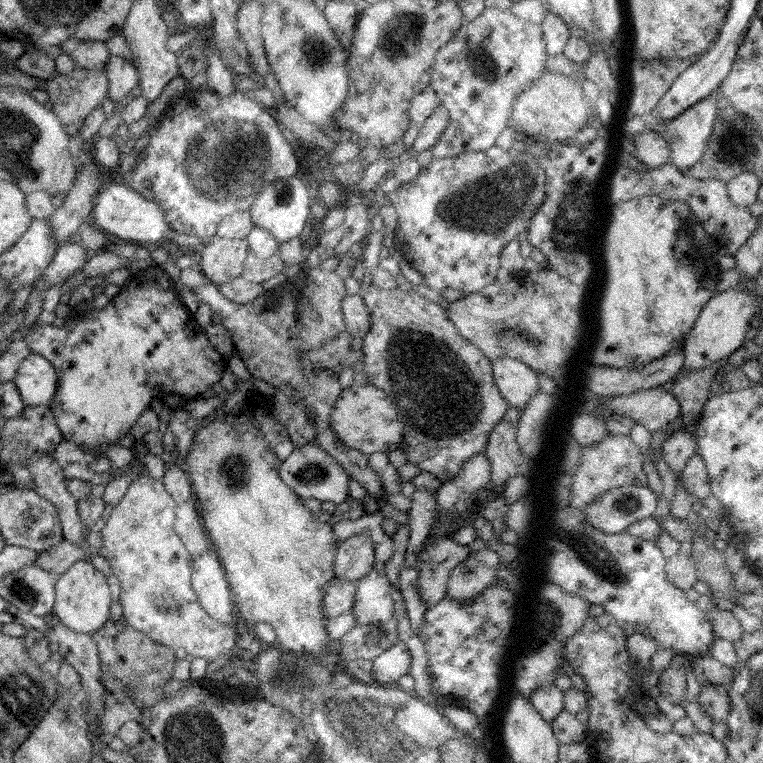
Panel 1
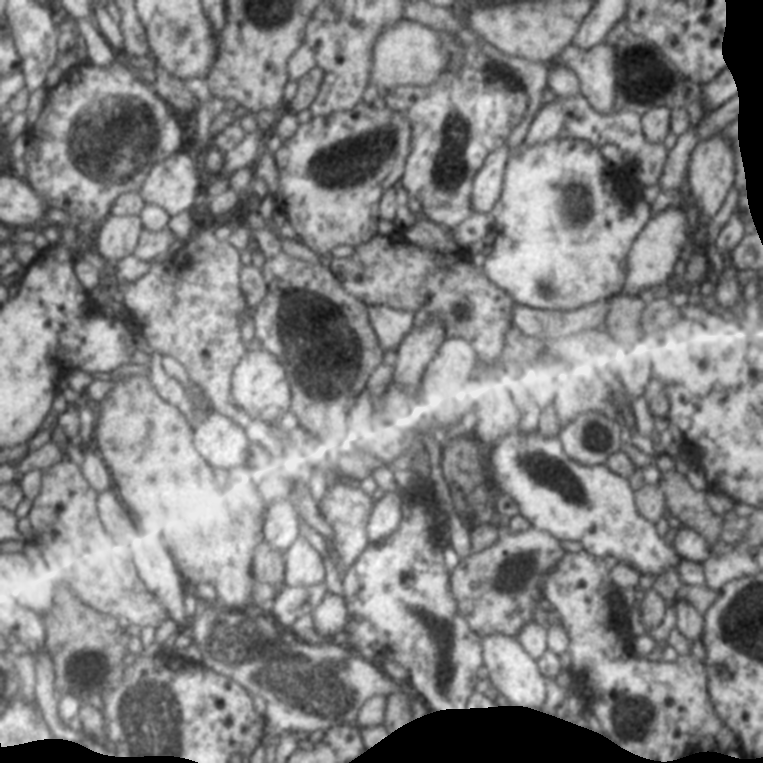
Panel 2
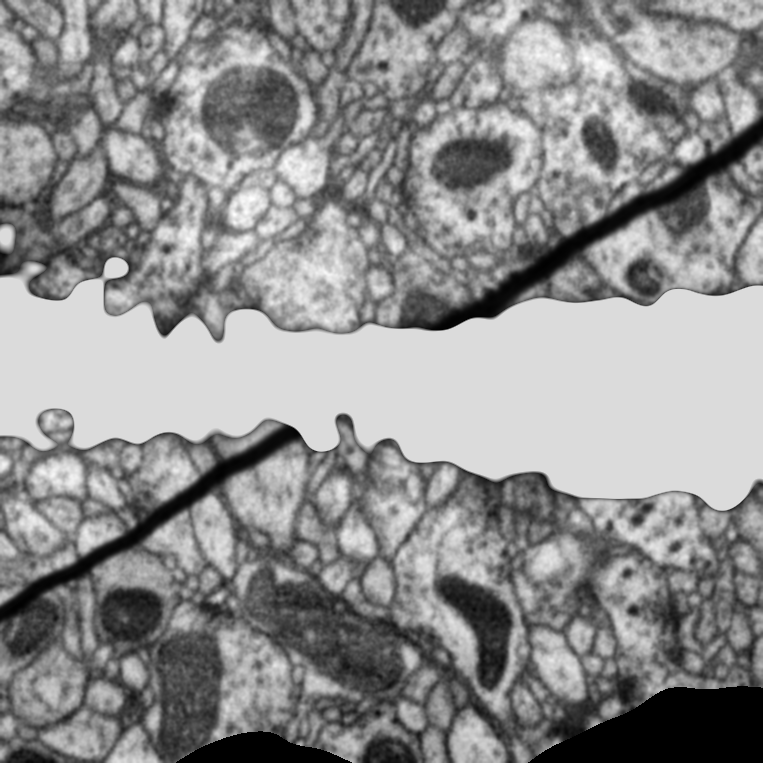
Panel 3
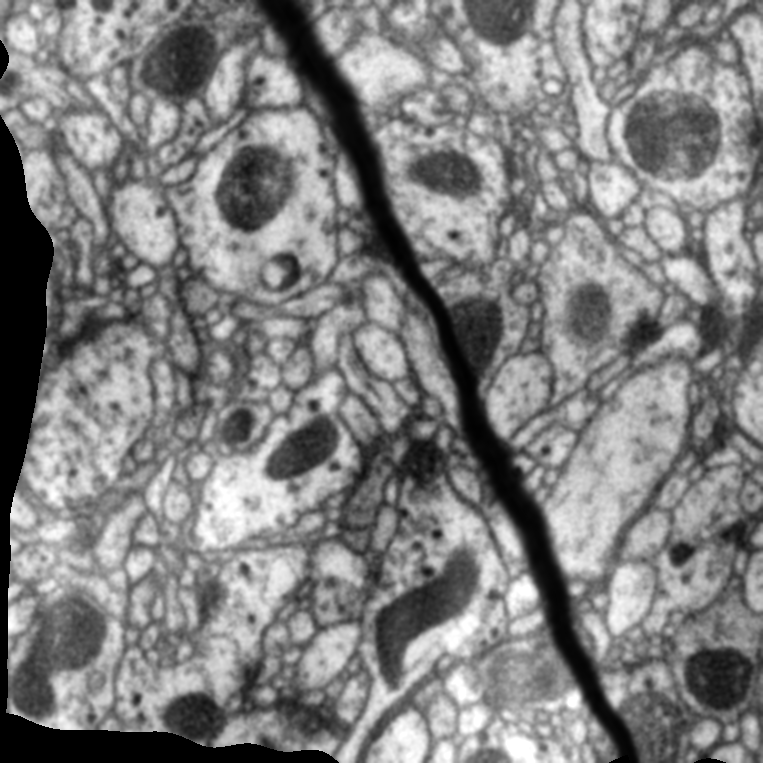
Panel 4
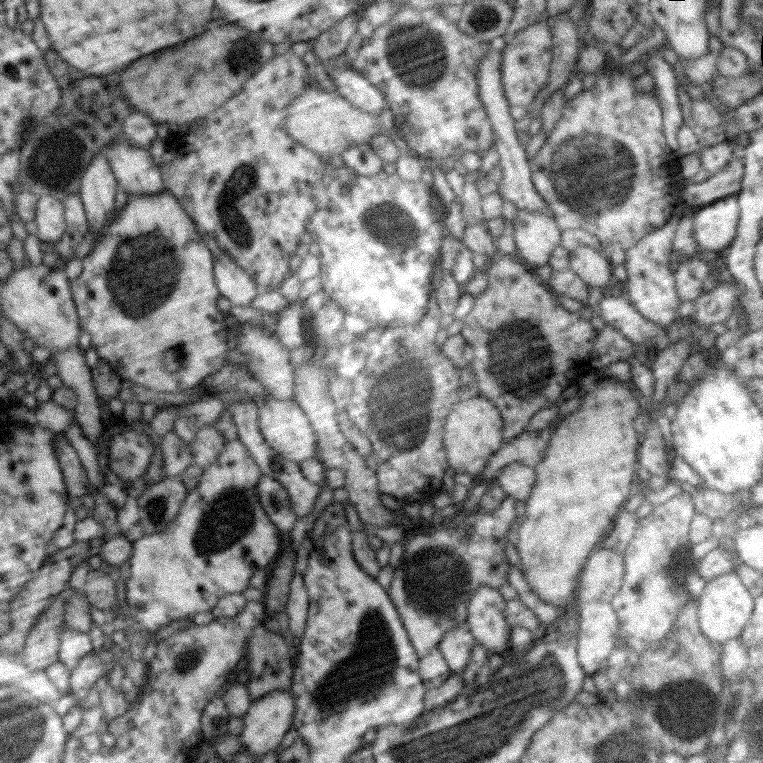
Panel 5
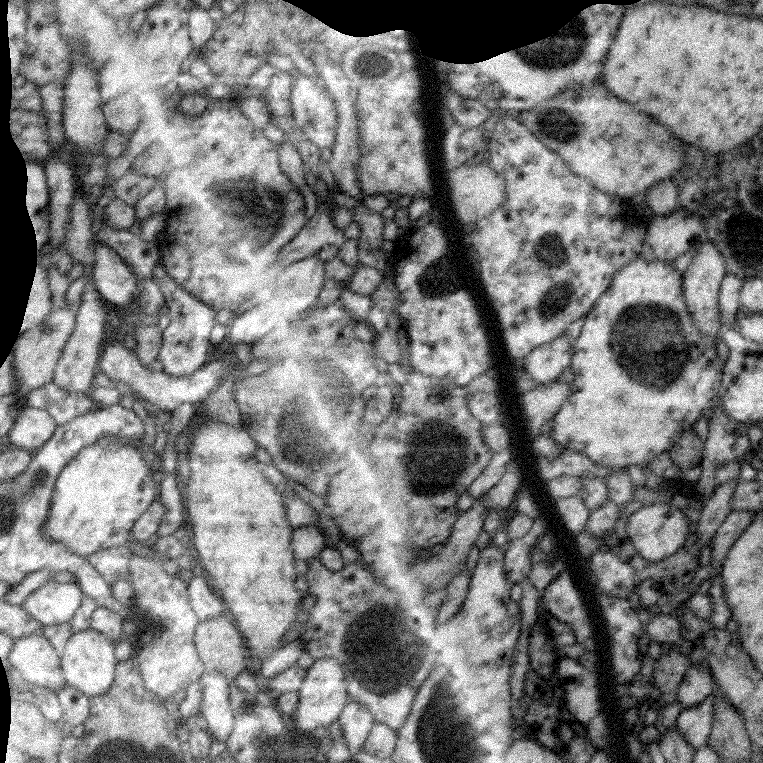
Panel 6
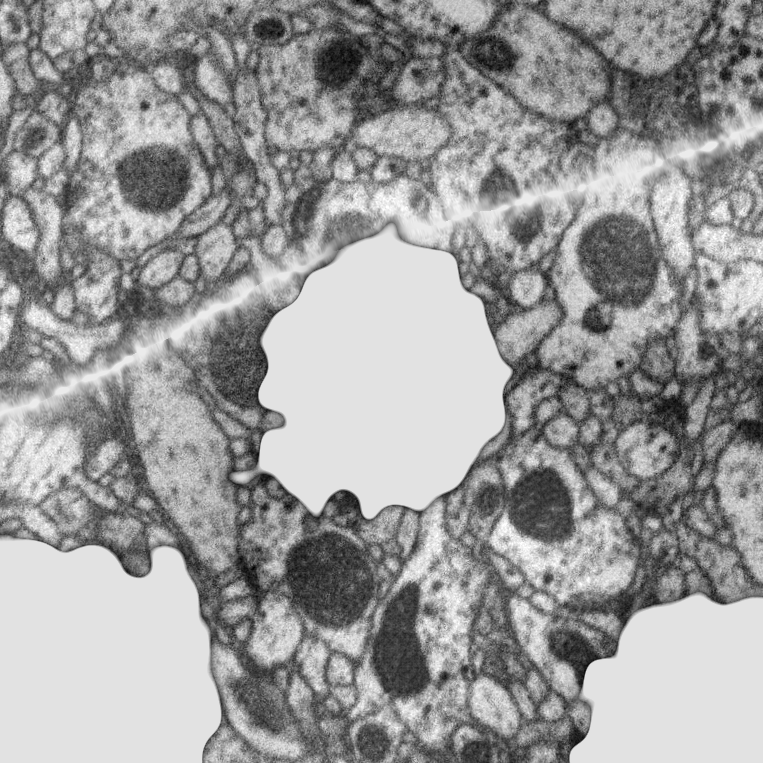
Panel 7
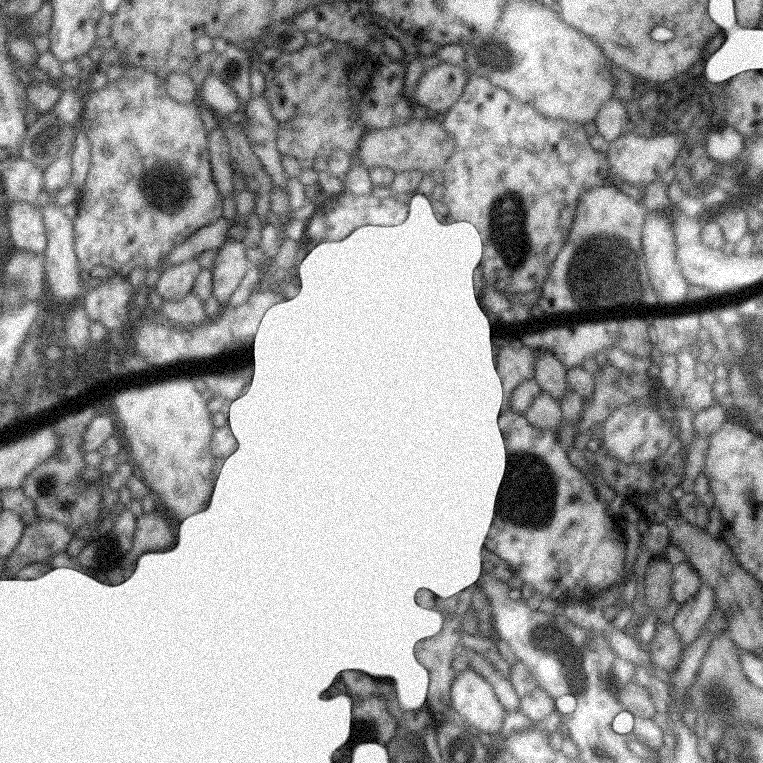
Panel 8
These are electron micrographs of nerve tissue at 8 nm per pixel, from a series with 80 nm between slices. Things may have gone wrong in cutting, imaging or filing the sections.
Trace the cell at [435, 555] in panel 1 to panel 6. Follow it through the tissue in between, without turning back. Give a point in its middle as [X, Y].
[380, 641]

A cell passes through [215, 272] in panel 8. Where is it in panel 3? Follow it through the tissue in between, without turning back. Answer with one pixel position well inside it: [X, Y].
[306, 167]

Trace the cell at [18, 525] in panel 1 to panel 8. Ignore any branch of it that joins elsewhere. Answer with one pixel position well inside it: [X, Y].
[2, 535]

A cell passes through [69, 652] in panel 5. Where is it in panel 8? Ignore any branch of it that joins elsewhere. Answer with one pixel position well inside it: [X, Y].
[689, 622]

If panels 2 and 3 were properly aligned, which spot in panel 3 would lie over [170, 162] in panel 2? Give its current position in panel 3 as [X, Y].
[306, 141]

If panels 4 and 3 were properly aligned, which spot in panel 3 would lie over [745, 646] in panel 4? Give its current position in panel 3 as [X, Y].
[103, 583]

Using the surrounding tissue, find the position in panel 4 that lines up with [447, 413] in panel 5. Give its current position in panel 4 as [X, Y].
[501, 369]

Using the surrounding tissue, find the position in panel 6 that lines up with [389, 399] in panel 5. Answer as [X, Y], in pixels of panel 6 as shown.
[449, 446]

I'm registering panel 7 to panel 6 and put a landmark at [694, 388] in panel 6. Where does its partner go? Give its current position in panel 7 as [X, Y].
[668, 307]

